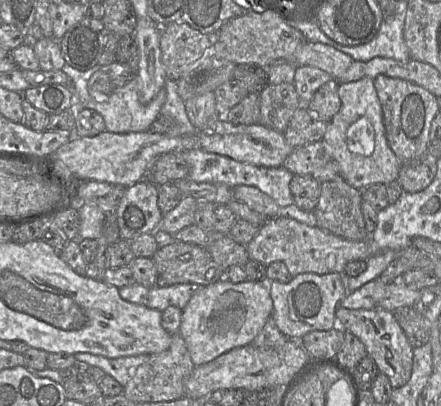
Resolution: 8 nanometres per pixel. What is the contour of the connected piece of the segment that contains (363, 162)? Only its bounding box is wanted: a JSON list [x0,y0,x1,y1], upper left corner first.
[322,77,402,190]

